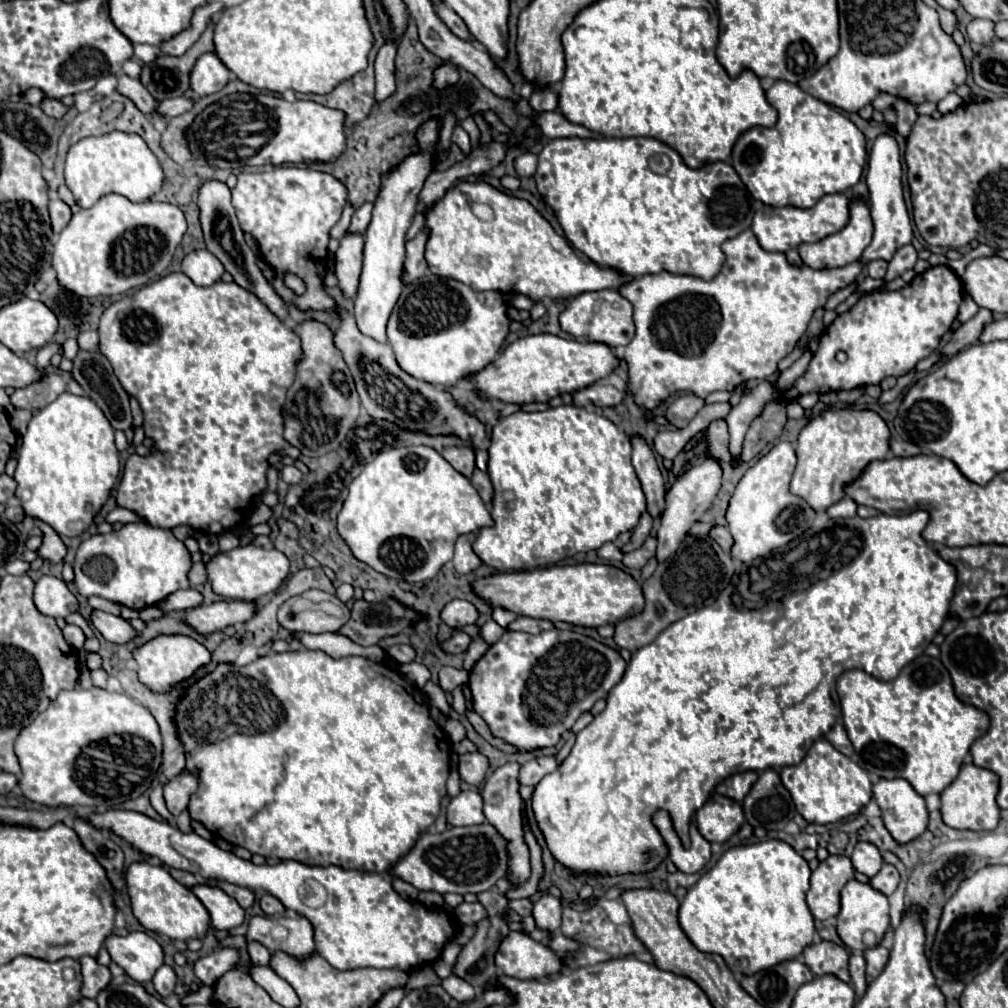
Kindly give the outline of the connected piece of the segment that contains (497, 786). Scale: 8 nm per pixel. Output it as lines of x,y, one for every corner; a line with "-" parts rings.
510,762
500,766
484,784
482,790
482,798
484,798
484,816
488,820
488,824
494,824
494,828
498,828
498,832
502,832
502,838
506,840
506,852
510,852
510,872
508,872
508,882
512,886
522,886
528,878
530,878
530,852
528,852
528,844
524,840
524,828
522,828
522,814
520,814
520,806
522,806
522,798
518,794
518,764

